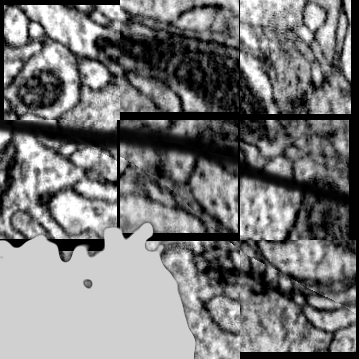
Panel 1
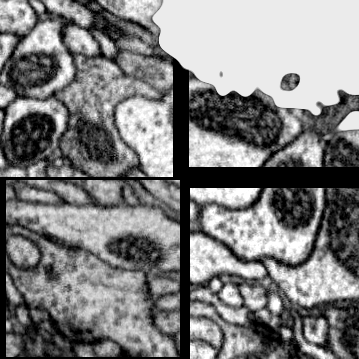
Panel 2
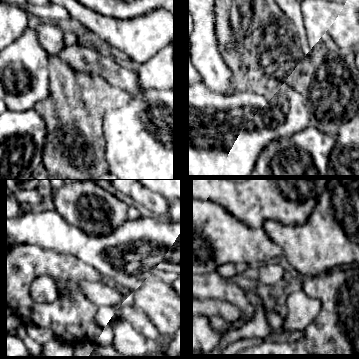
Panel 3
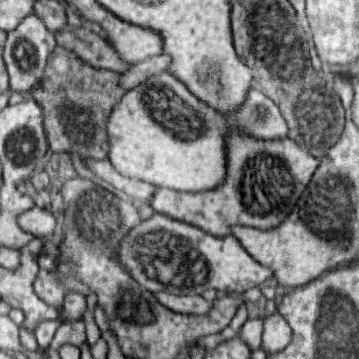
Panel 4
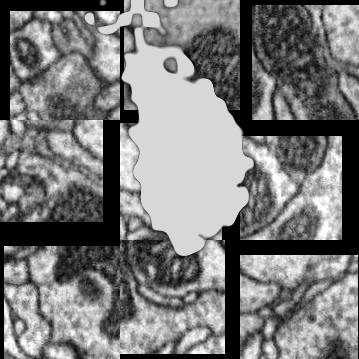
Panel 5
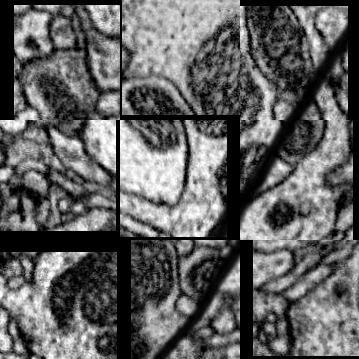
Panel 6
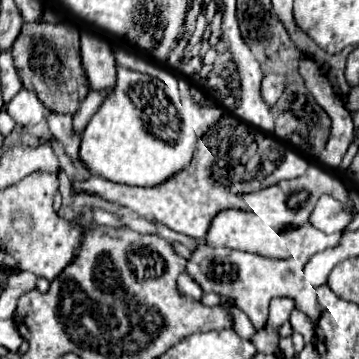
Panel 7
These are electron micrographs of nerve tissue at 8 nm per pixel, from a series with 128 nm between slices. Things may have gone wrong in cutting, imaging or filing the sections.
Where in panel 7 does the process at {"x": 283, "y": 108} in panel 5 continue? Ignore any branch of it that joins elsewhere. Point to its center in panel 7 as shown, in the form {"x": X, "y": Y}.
{"x": 274, "y": 85}

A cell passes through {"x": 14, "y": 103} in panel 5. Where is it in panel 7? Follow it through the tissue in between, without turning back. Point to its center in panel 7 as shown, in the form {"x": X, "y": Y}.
{"x": 11, "y": 85}

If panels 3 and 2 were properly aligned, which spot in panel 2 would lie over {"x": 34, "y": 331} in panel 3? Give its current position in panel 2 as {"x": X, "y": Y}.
{"x": 40, "y": 321}

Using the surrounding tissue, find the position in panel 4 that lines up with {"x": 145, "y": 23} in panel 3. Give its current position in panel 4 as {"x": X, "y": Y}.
{"x": 160, "y": 12}

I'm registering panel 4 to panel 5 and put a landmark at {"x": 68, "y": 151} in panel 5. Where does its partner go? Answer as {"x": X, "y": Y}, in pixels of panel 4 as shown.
{"x": 85, "y": 168}

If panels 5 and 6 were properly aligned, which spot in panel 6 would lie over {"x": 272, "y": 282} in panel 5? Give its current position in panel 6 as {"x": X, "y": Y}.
{"x": 272, "y": 254}

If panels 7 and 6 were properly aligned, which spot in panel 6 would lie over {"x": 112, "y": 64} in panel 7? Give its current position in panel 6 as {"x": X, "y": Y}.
{"x": 112, "y": 83}

